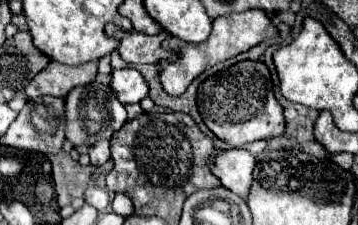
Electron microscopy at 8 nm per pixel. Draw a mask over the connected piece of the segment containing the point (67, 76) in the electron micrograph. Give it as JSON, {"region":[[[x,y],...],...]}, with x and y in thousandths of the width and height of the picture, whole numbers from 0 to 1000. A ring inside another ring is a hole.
{"region":[[[142,271],[92,360],[64,396],[75,440],[98,440],[109,422],[148,422],[148,431],[187,431],[198,396],[215,378],[243,378],[271,342],[271,271],[249,271],[215,298],[176,289]]]}

